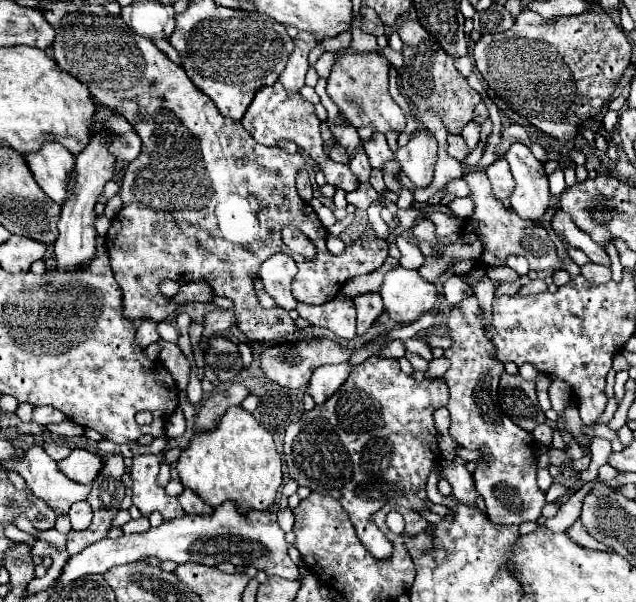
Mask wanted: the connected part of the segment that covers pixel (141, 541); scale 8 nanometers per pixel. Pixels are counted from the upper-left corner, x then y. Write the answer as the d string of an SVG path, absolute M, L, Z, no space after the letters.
M228 500L208 516L186 514L182 518L162 522L160 526L140 534L94 542L68 560L56 586L66 586L72 580L82 578L86 574L102 574L112 566L136 562L142 556L156 556L160 560L172 560L176 564L198 562L206 566L218 566L222 562L230 562L234 566L254 566L256 570L264 570L268 576L276 574L288 580L298 578L298 568L288 556L288 542L284 538L284 530L278 526L276 512L250 510L242 514L238 512L238 506L232 500Z

